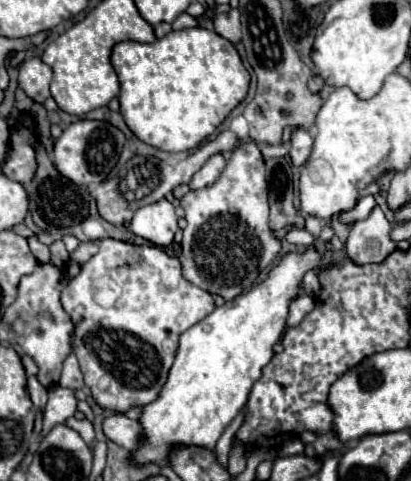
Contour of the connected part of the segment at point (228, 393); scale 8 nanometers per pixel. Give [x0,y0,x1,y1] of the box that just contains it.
[131,245,321,463]

